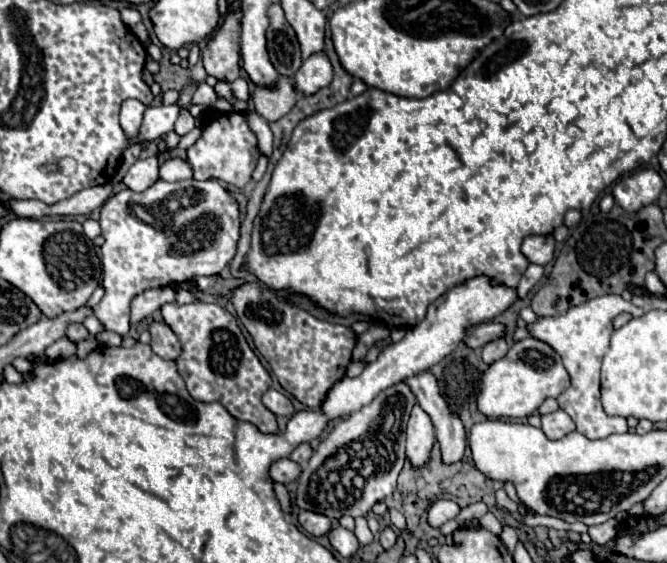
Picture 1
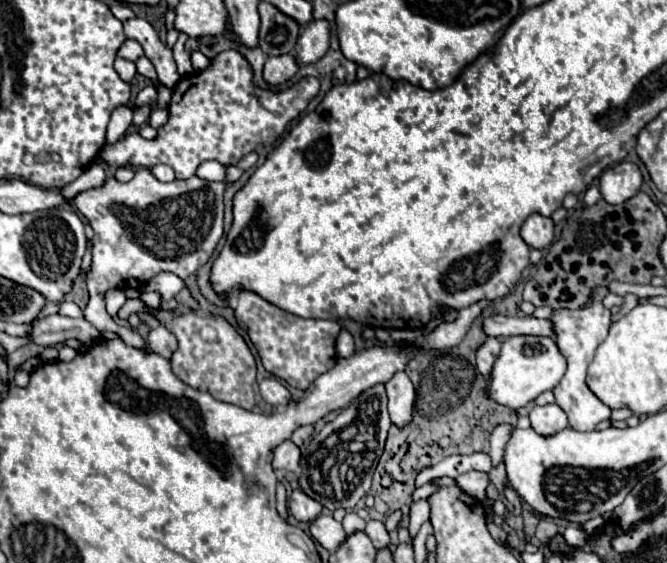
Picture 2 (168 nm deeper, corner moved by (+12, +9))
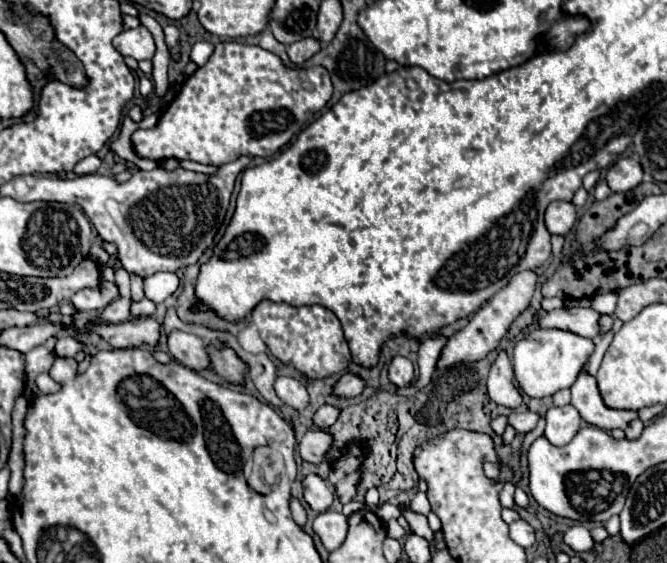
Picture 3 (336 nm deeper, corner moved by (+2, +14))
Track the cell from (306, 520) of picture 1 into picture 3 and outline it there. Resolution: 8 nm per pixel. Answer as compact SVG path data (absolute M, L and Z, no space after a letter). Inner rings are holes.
M309 474L303 480L303 490L305 490L305 502L315 512L325 512L333 502L333 492L329 490L327 482L315 474Z

